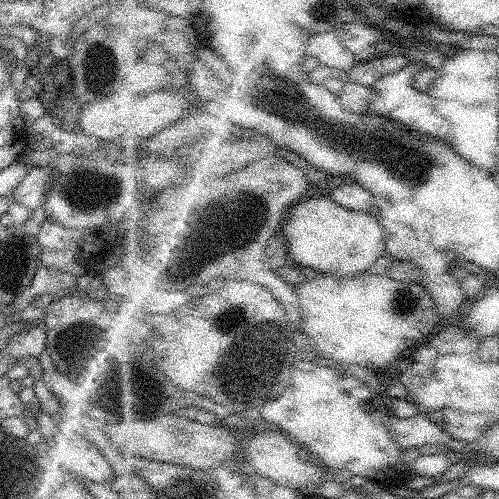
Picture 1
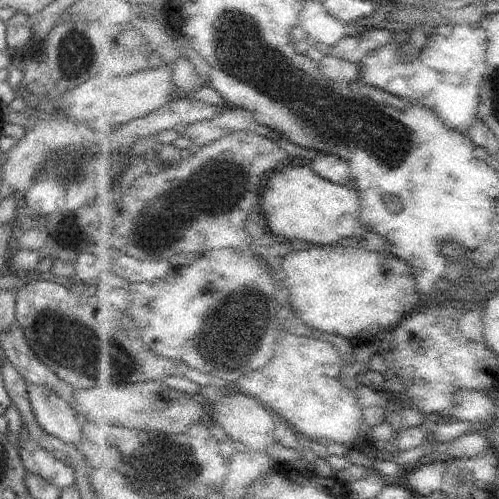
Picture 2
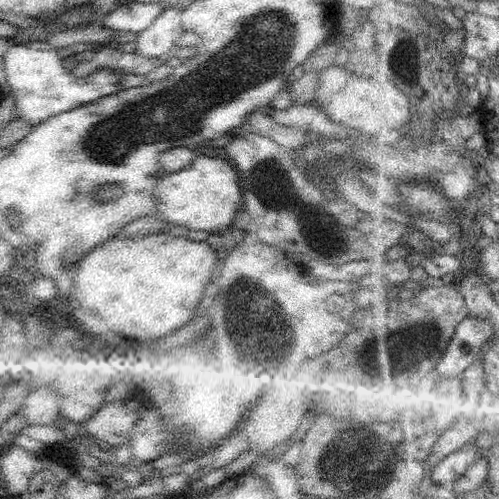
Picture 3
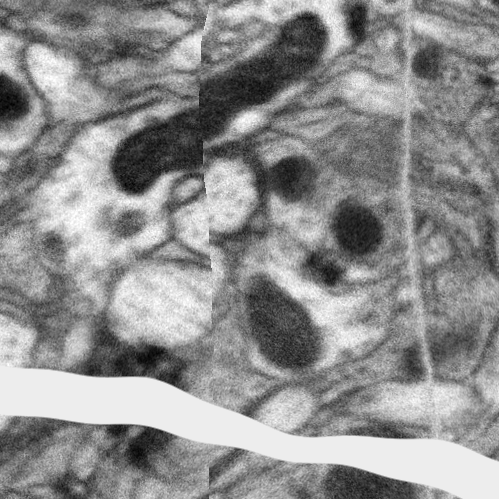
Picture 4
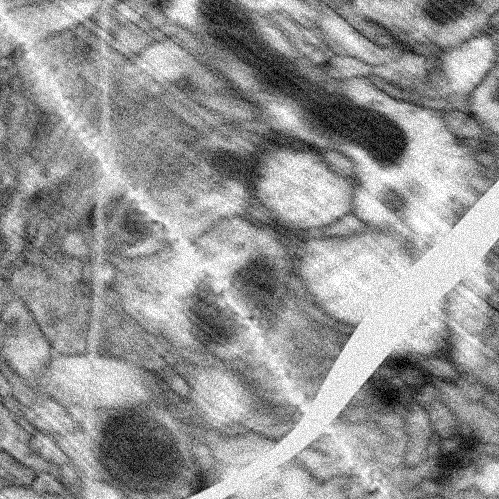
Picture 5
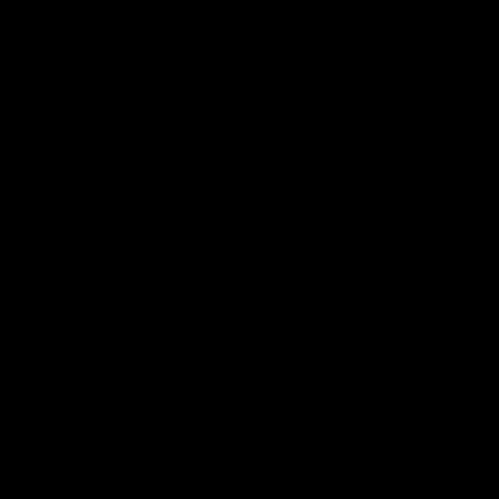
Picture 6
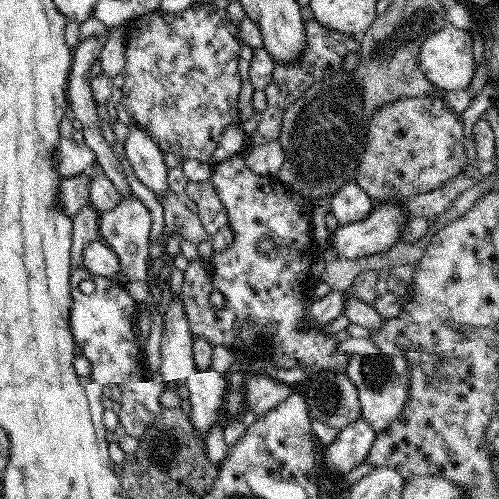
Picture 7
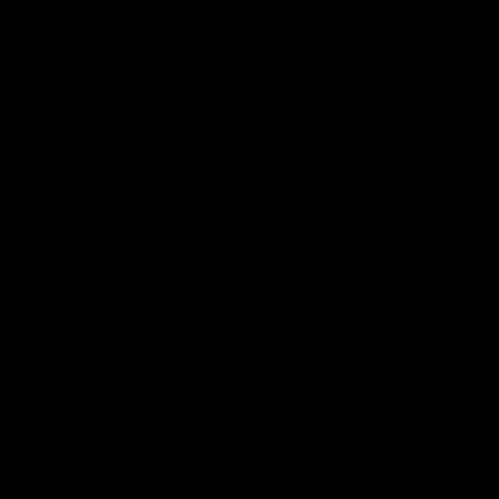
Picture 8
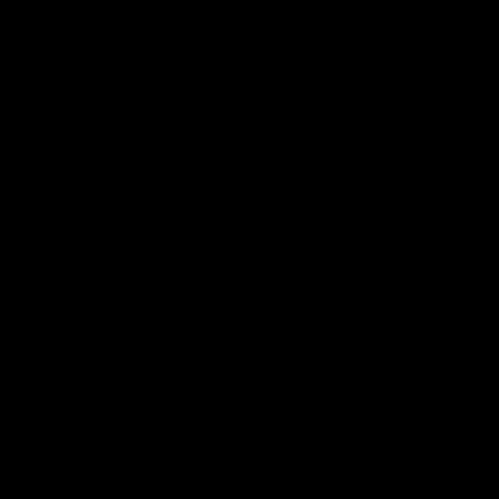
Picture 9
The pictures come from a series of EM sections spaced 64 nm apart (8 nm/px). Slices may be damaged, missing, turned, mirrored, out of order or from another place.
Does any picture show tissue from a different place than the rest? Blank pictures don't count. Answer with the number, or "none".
7

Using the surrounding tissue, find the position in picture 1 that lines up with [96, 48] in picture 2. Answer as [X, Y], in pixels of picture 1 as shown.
[121, 63]

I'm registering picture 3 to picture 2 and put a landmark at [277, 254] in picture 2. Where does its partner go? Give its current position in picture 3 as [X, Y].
[224, 247]

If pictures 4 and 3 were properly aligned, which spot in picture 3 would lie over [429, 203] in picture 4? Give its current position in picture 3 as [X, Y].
[403, 231]

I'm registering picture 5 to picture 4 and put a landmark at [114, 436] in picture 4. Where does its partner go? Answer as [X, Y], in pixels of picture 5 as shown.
[415, 391]

